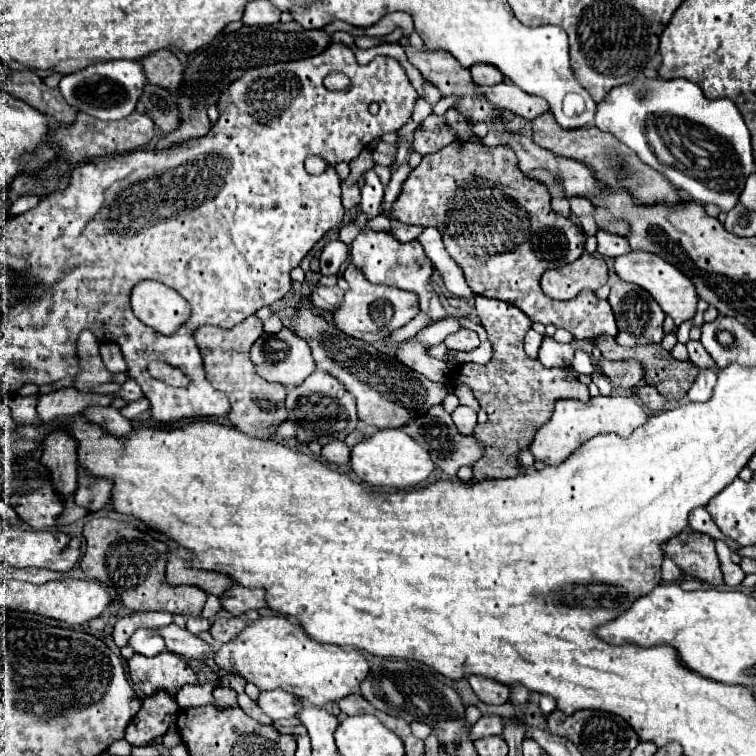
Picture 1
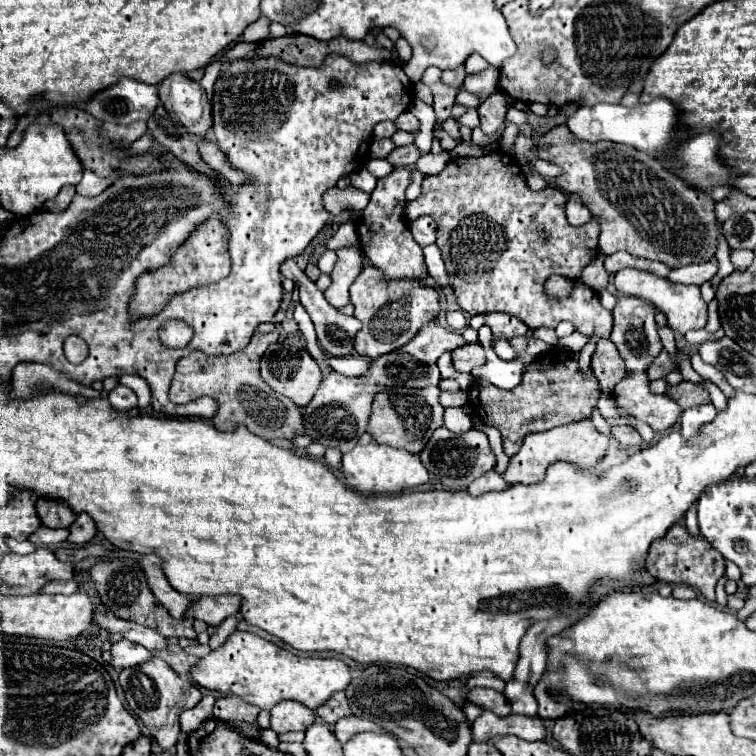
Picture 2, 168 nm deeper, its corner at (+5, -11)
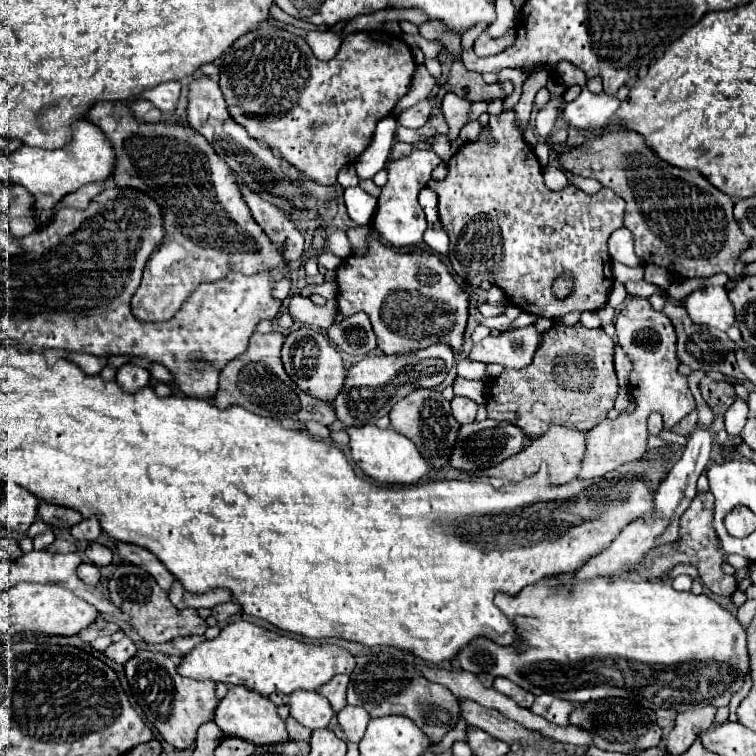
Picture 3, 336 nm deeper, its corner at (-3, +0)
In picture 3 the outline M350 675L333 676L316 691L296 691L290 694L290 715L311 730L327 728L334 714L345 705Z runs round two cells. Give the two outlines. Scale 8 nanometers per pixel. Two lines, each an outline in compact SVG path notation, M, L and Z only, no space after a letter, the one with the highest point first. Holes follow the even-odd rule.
M339 674L333 676L327 683L319 686L316 692L319 693L319 695L325 696L325 698L329 700L329 703L331 703L333 711L337 713L347 705L346 690L349 681L350 675Z
M296 691L290 694L290 715L311 730L327 728L336 712L329 700L316 691Z

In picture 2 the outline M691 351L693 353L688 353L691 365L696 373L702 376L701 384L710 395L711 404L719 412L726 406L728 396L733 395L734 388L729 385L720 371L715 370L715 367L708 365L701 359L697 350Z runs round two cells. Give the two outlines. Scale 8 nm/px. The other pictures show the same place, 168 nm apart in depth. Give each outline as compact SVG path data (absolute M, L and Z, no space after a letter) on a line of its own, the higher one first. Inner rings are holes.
M691 350L693 353L688 353L689 360L693 369L702 376L702 378L714 380L716 384L721 388L725 396L732 396L734 388L729 385L729 382L726 381L724 375L720 374L720 371L715 370L715 367L705 363L701 357L698 355L697 350Z
M702 378L701 384L704 390L710 395L710 402L715 409L719 412L726 406L728 396L725 396L721 388L714 382L714 380Z

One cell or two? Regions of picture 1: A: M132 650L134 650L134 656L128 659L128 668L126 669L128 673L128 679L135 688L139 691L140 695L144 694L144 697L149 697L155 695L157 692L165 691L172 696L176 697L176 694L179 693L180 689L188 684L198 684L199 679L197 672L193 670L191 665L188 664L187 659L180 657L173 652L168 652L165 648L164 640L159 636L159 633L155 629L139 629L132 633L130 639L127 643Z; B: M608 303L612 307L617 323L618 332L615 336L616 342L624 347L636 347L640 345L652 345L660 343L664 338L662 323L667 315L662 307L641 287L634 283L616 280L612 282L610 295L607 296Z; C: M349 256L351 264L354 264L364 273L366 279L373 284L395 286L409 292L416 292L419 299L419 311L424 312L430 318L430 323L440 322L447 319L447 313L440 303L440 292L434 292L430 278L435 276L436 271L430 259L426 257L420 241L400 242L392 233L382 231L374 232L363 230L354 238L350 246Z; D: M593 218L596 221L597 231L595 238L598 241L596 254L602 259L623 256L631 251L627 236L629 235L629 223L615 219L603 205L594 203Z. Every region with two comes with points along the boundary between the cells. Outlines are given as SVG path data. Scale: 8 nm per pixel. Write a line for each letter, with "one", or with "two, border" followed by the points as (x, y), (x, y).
A: two, border (166, 650), (159, 651), (155, 655), (150, 656), (135, 653)
B: one
C: one
D: two, border (597, 229), (604, 229), (626, 237)

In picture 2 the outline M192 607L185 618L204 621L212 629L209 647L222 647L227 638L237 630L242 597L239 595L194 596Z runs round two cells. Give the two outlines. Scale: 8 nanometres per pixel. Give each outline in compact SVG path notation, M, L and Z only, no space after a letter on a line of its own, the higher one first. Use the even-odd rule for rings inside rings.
M239 595L194 596L192 607L186 611L185 618L204 621L214 629L224 623L227 617L239 617L242 597Z
M227 617L224 623L220 623L218 627L212 629L210 633L210 641L208 643L209 647L212 650L222 647L223 644L227 642L227 638L237 630L238 621L239 617Z

